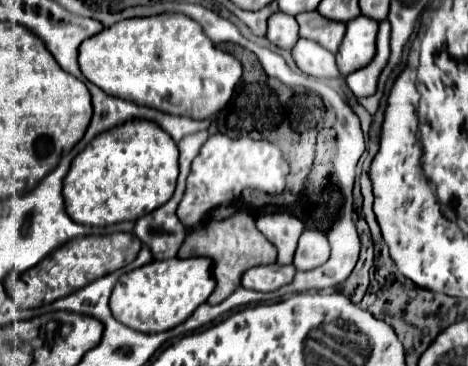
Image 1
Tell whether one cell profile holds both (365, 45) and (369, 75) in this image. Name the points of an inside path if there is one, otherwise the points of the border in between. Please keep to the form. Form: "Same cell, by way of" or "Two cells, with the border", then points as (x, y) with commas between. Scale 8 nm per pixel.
Two cells, with the border (345, 76), (355, 73), (355, 70), (363, 69), (363, 66), (367, 66), (375, 57), (378, 23)

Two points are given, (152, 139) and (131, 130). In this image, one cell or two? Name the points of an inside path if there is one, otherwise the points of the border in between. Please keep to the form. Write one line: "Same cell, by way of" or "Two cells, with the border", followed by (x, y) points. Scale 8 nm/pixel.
Same cell, by way of (138, 126)

